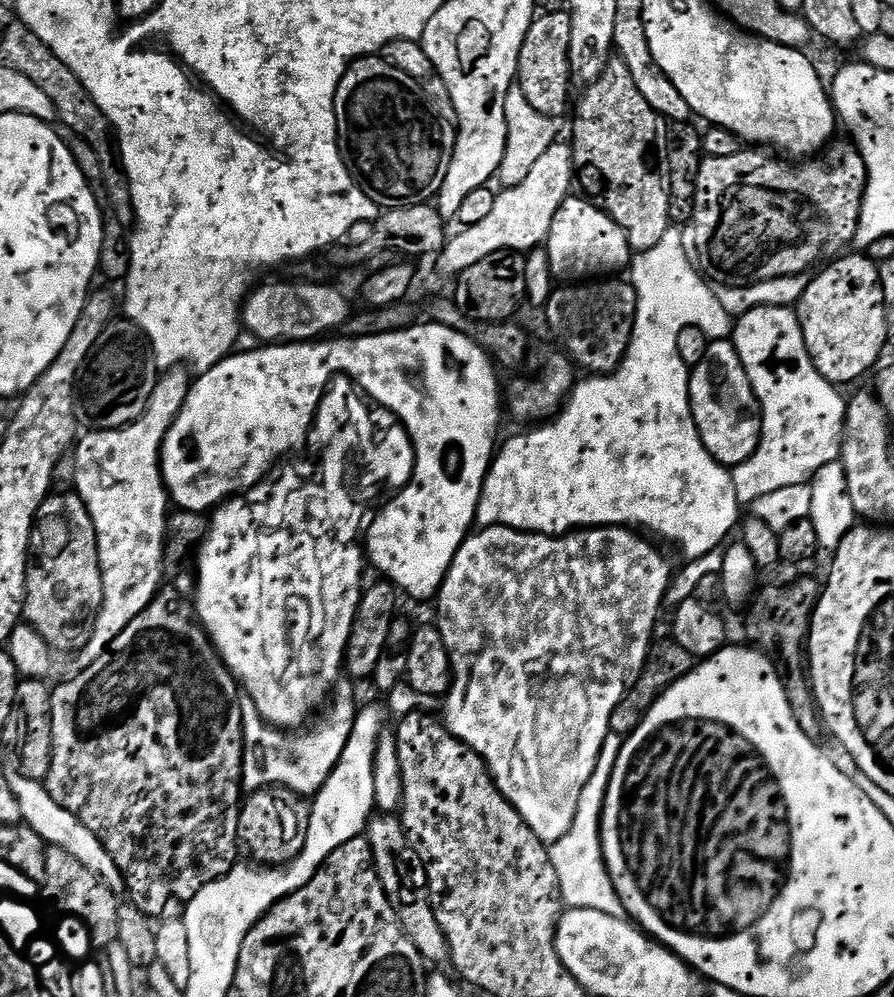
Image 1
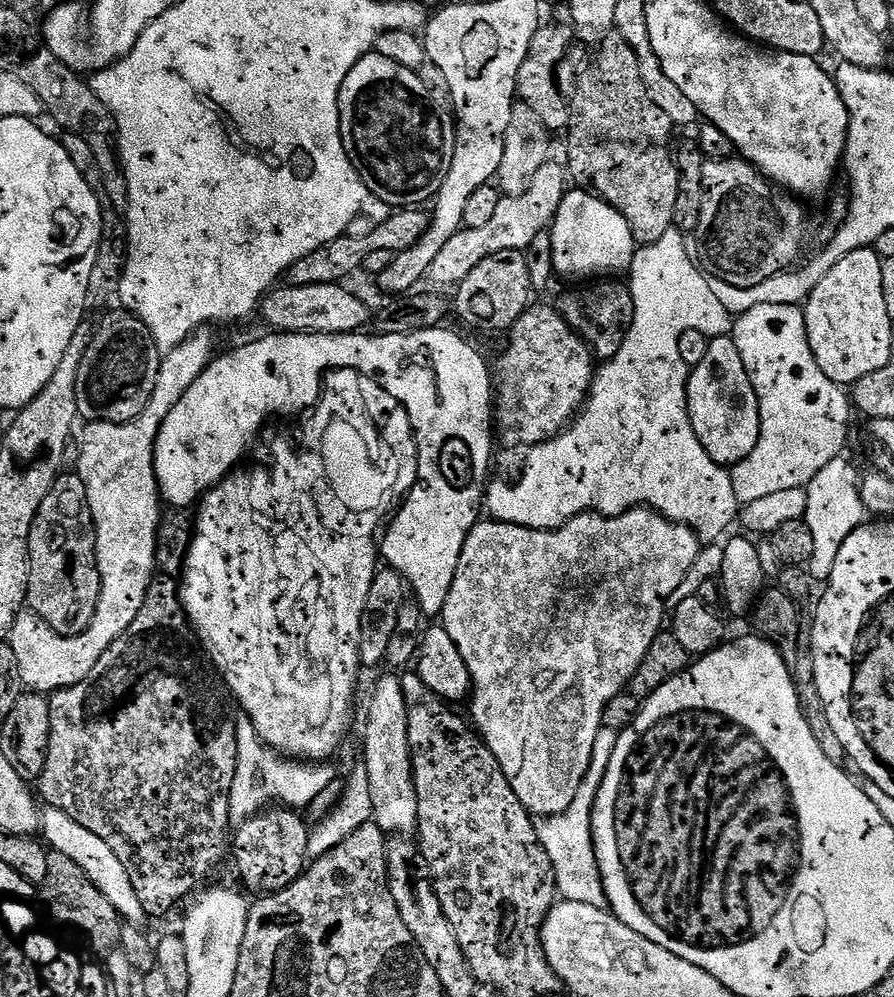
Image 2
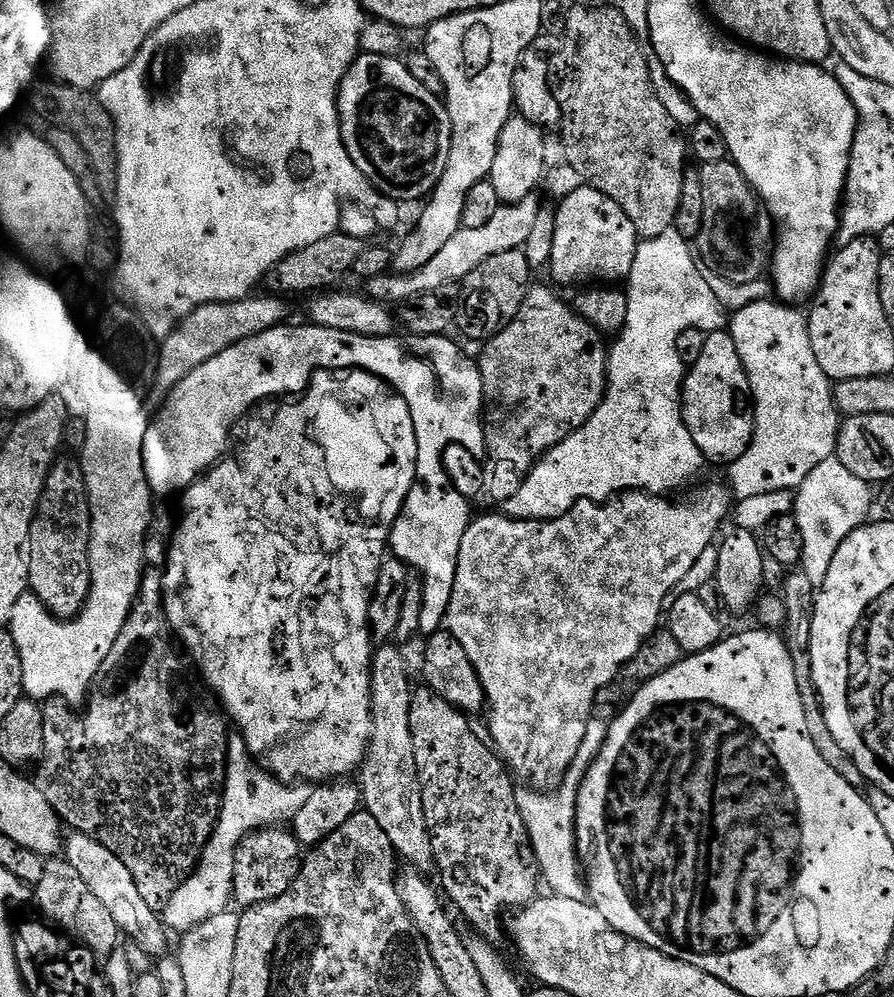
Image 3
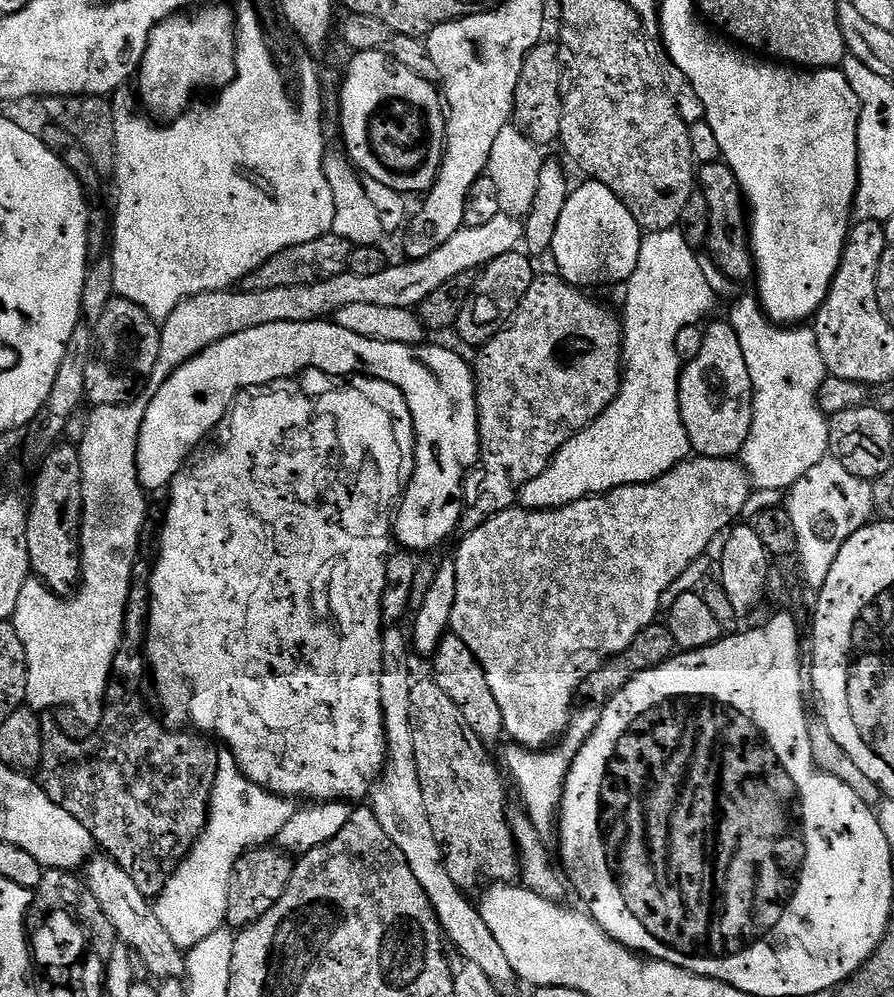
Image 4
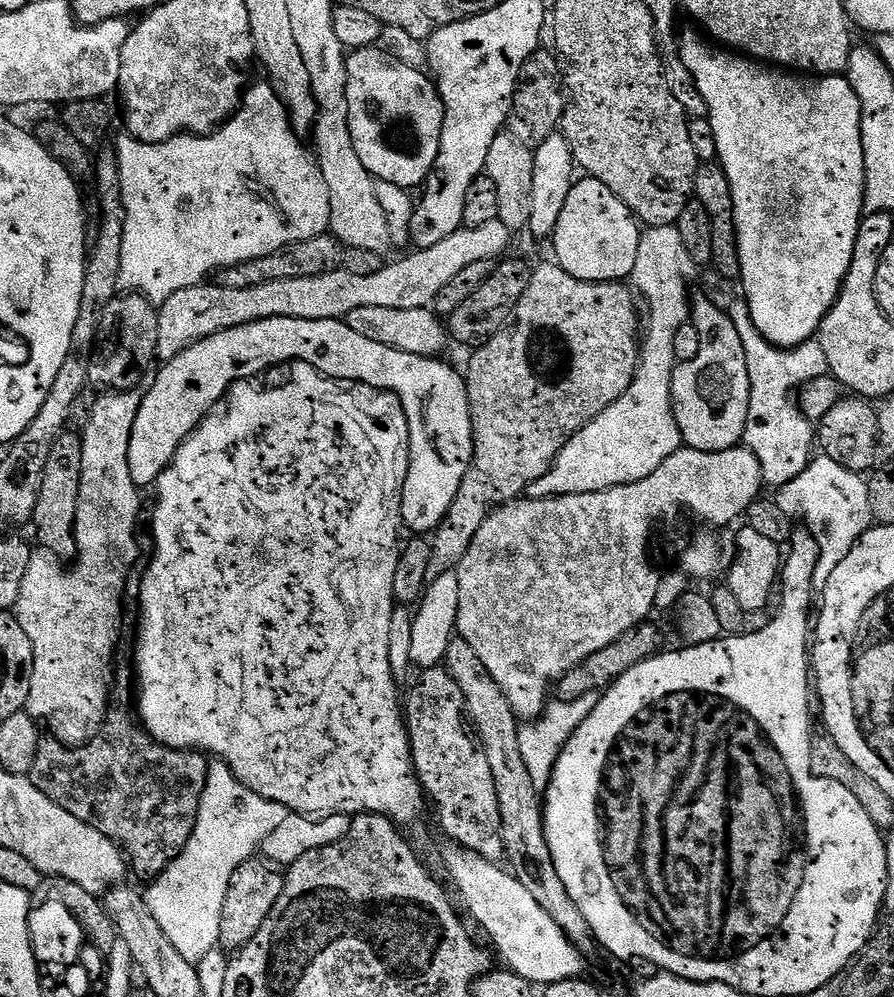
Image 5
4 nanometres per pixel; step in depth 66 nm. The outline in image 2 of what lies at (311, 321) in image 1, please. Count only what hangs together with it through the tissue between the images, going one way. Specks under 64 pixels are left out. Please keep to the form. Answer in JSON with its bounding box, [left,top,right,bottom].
[258,283,373,334]

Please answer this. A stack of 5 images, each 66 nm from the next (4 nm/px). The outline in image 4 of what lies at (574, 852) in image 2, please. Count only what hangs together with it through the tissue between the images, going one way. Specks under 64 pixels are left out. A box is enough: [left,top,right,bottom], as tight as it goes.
[504,704,602,840]

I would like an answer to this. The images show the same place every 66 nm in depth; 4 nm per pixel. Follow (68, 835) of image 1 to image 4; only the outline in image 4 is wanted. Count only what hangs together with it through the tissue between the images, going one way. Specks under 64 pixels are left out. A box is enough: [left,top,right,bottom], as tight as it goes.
[86,854,185,981]

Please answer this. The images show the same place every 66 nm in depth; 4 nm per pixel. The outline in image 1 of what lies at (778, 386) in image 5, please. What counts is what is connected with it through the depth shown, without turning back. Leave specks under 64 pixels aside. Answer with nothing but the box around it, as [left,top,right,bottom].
[730,306,848,506]

